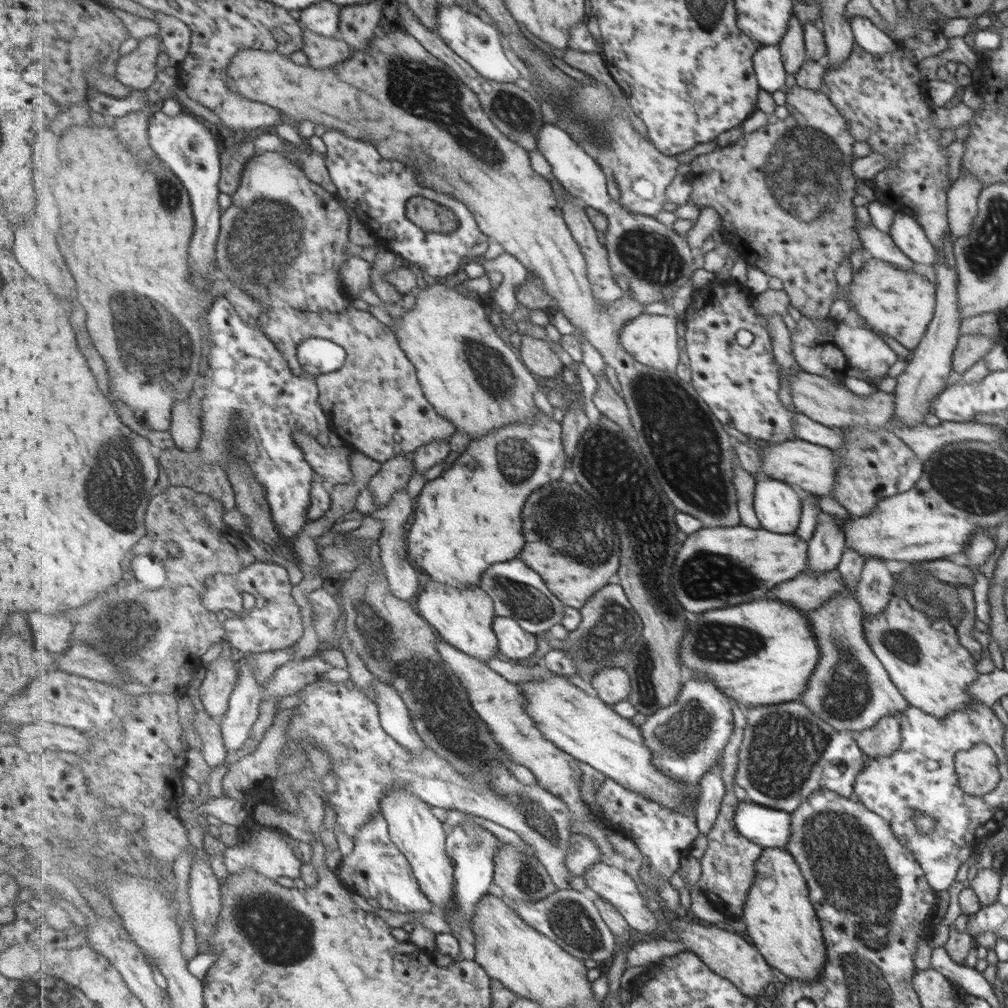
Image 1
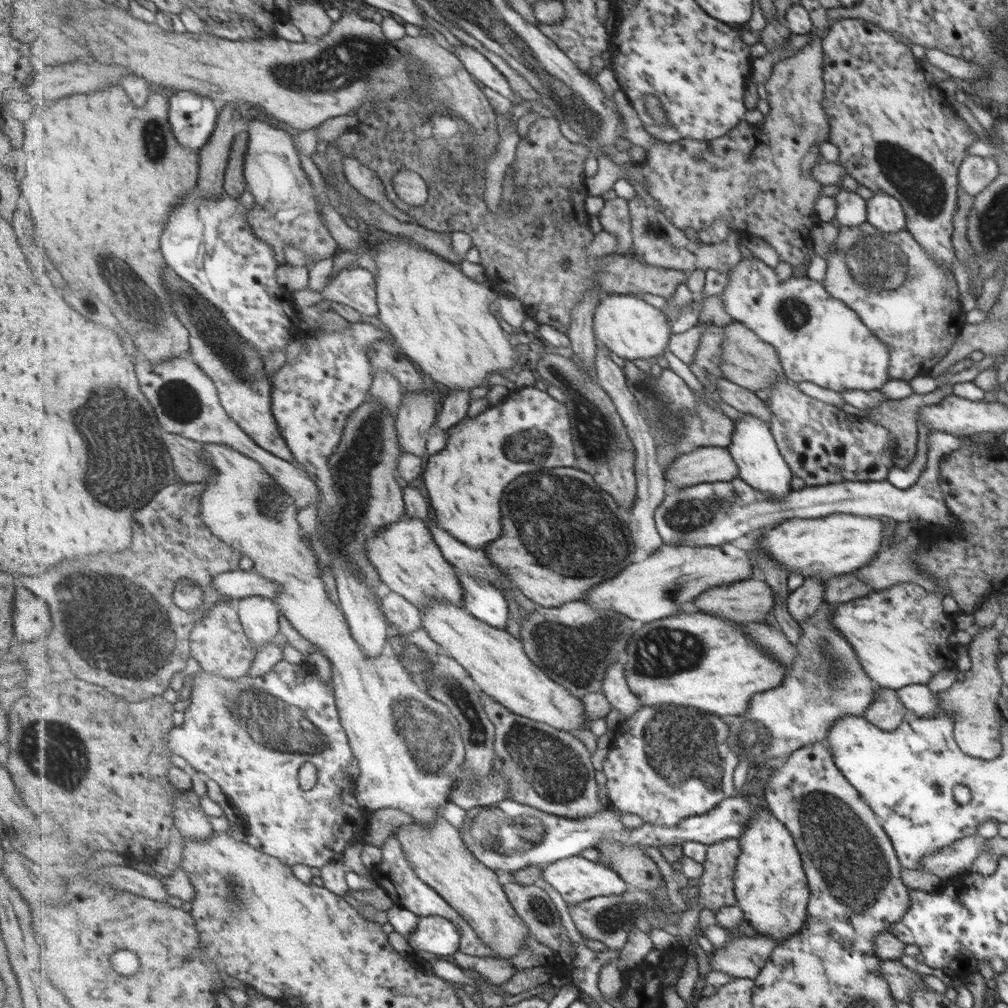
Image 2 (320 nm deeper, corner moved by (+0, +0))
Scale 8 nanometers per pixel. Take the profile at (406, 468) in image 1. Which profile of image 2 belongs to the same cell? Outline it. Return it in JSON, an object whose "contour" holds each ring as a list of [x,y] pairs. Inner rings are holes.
{"contour":[[[423,390],[421,393],[413,393],[412,395],[405,393],[396,417],[399,440],[404,452],[412,453],[419,458],[428,455],[427,440],[435,431],[437,419],[437,402],[432,395],[427,391],[423,393]]]}

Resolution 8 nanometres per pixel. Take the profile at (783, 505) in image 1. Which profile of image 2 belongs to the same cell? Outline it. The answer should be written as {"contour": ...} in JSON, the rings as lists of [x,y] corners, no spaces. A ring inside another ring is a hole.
{"contour":[[[741,413],[734,423],[735,430],[732,432],[732,442],[726,447],[731,455],[731,460],[736,464],[737,474],[745,484],[761,491],[765,496],[772,499],[785,499],[789,496],[789,480],[792,477],[788,463],[779,451],[775,437],[770,431],[766,420],[754,417],[749,413]]]}

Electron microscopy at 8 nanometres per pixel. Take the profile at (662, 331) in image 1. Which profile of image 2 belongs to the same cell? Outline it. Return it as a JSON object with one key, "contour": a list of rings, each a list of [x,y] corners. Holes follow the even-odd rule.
{"contour":[[[633,294],[609,295],[599,301],[594,314],[594,331],[598,340],[625,361],[653,361],[669,347],[672,336],[671,322],[665,313]]]}

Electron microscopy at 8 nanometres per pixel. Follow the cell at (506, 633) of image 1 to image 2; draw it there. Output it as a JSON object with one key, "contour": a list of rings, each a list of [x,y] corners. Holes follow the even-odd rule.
{"contour":[[[457,571],[457,575],[465,590],[465,608],[489,626],[506,630],[511,617],[505,593],[469,574]]]}

